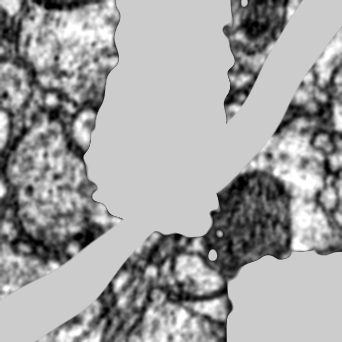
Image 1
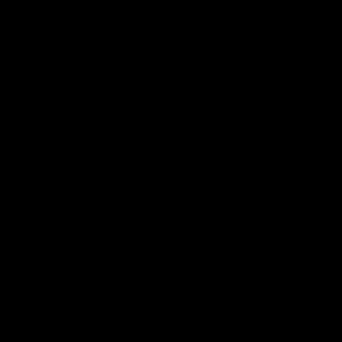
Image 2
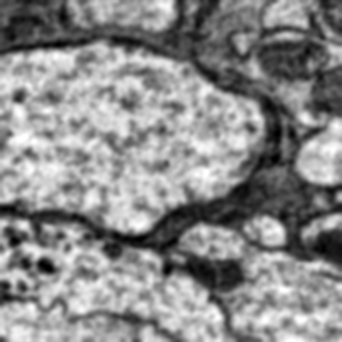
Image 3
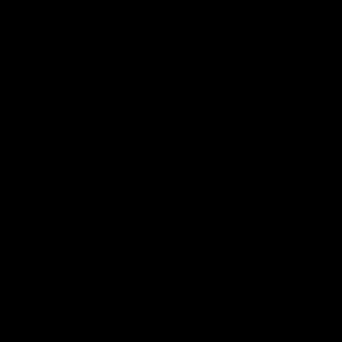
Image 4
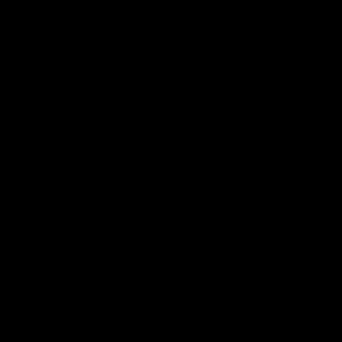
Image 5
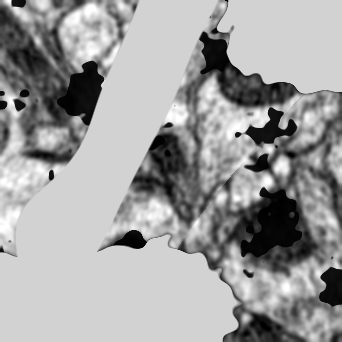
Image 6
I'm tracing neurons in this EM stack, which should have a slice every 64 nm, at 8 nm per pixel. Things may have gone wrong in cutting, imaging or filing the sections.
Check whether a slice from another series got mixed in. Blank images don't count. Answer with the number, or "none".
3

